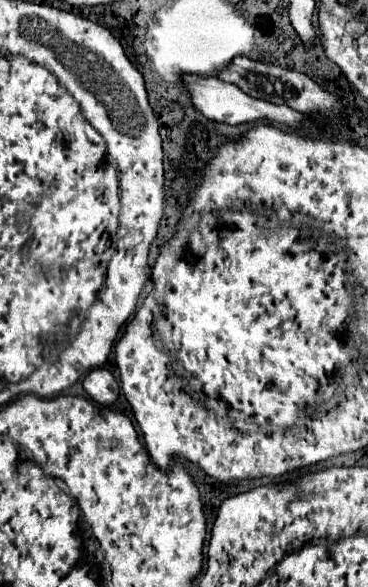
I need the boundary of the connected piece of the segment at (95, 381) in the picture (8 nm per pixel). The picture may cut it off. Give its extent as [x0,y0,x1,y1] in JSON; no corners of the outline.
[83,369,119,405]

